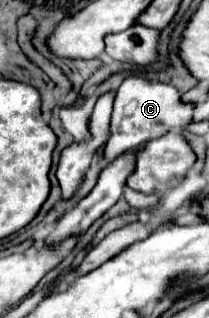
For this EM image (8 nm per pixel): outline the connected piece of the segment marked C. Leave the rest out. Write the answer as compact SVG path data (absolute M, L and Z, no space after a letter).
M127 77L115 95L111 115L111 137L105 147L105 163L113 161L125 149L157 139L169 131L181 131L193 123L193 105L181 101L181 93L167 83Z

